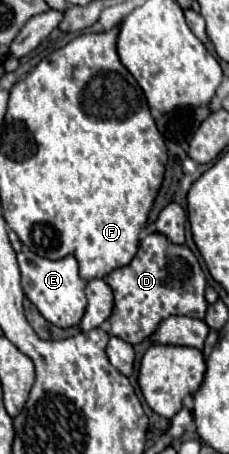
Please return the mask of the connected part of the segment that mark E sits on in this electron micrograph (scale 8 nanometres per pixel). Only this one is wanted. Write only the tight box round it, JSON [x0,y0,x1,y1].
[17,248,87,328]

